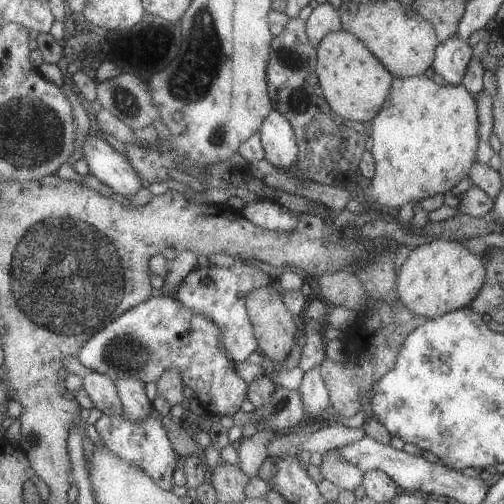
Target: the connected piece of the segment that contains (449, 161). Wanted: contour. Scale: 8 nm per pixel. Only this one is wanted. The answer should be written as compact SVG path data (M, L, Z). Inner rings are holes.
M424 75L395 78L391 82L387 100L371 120L367 150L374 161L374 176L366 188L356 185L347 190L350 195L348 200L374 202L385 211L389 208L401 208L409 203L416 204L433 195L445 194L468 176L468 170L477 161L478 126L476 100L462 83L440 86Z

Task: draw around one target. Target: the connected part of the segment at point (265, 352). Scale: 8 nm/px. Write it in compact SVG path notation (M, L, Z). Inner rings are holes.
M270 285L263 286L263 288L255 288L253 292L249 292L245 296L245 308L247 308L249 322L251 322L257 352L263 357L267 357L276 366L283 364L295 345L298 335L293 323L293 316L289 313L281 298L282 296L277 294Z

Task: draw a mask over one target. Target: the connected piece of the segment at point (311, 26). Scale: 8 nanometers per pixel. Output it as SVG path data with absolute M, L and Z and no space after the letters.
M319 4L306 20L306 36L309 44L316 48L323 36L329 32L339 32L341 30L338 10L331 4Z

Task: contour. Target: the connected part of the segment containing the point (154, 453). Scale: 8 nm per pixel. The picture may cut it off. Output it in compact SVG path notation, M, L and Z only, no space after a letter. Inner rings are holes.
M102 415L93 426L99 433L101 444L107 447L109 452L129 462L131 466L139 468L158 488L165 491L172 490L171 478L177 467L178 457L171 448L165 425L161 421L150 417L145 420L127 420L123 416Z

